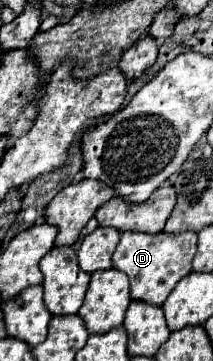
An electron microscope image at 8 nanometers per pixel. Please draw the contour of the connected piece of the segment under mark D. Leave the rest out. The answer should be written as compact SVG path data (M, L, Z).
M123 232L117 250L113 252L113 268L129 276L131 298L141 300L153 306L163 306L175 284L191 272L191 260L197 250L197 234L185 232L179 236L173 234L141 234L141 232Z

